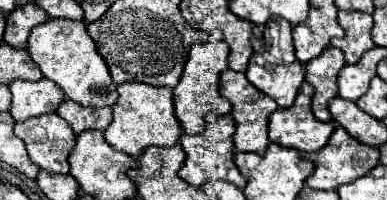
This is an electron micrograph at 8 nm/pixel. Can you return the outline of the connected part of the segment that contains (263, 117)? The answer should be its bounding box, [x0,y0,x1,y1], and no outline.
[220,70,278,154]

